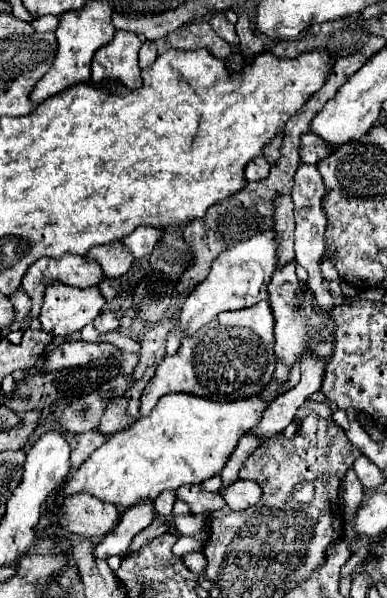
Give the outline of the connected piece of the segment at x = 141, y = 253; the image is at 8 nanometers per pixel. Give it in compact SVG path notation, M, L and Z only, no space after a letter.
M138 226L130 236L124 238L124 244L132 250L134 258L144 258L152 252L156 242L162 238L166 230L164 228L150 228L150 226Z

